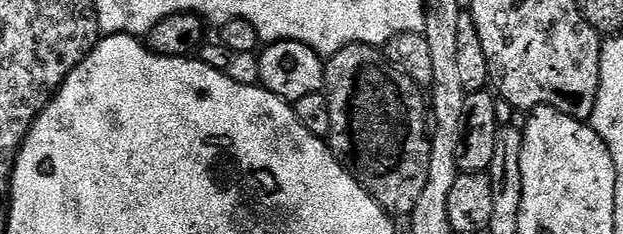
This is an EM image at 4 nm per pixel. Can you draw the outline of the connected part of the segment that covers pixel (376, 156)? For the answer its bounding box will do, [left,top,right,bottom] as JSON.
[323,44,431,218]

